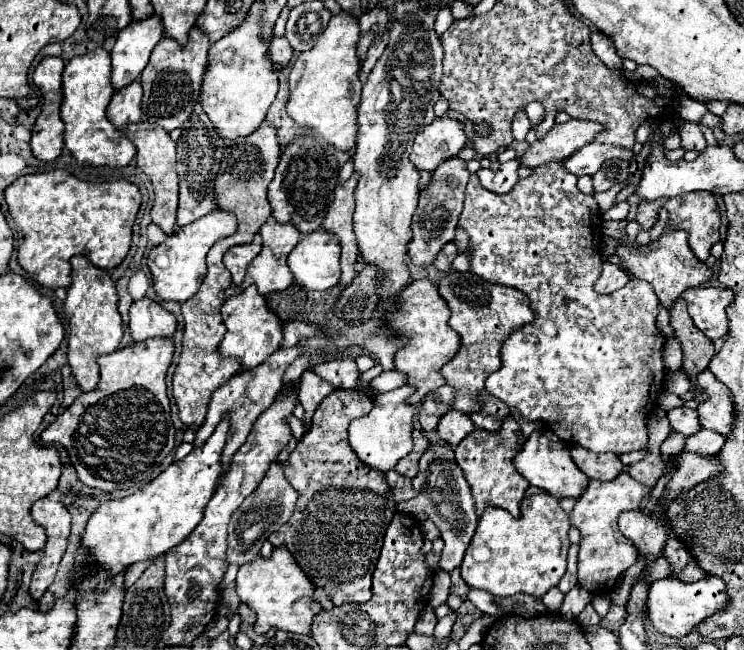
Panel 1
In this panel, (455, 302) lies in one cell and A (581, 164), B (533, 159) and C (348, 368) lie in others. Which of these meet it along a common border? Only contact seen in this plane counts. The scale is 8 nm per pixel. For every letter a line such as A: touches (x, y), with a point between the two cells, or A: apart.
A: apart
B: apart
C: apart

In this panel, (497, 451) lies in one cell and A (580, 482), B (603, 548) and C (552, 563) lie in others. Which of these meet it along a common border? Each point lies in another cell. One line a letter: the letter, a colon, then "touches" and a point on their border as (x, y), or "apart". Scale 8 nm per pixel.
A: touches (516, 468)
B: apart
C: touches (505, 509)

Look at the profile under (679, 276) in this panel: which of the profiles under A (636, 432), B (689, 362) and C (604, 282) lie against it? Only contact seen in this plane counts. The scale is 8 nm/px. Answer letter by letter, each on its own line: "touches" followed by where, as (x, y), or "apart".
A: touches (650, 285)
B: touches (674, 303)
C: touches (625, 271)

